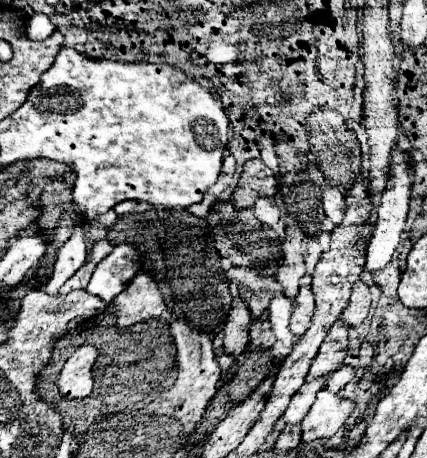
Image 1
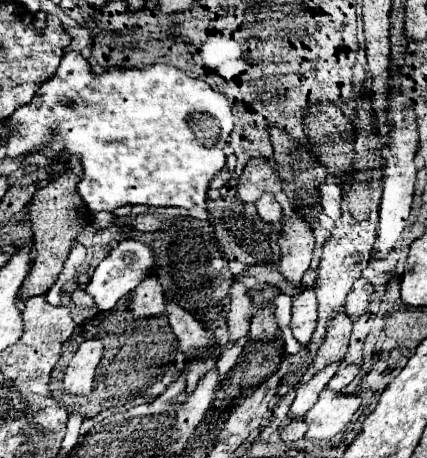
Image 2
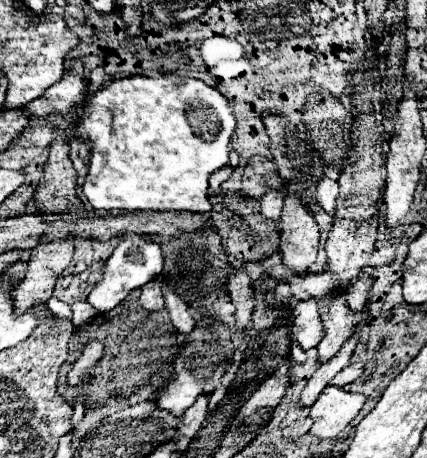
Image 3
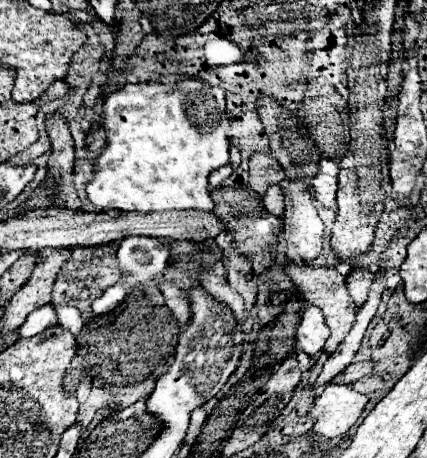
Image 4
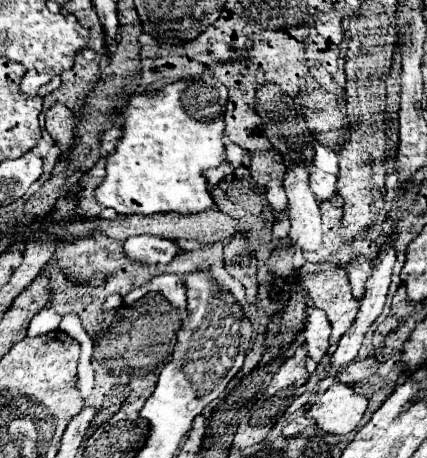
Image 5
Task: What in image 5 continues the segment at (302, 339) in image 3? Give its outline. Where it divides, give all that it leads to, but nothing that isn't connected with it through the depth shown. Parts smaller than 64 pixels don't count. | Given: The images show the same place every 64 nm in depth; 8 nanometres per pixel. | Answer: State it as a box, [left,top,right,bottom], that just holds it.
[302,308,330,362]

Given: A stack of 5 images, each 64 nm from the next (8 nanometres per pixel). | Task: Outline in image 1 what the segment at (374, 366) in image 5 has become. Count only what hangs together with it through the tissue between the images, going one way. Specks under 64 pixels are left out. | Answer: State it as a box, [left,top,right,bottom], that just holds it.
[326,364,354,392]

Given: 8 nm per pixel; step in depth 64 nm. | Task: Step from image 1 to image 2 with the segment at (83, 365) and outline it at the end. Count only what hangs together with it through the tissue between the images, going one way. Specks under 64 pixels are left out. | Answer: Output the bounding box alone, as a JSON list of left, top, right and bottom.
[64,339,102,396]

